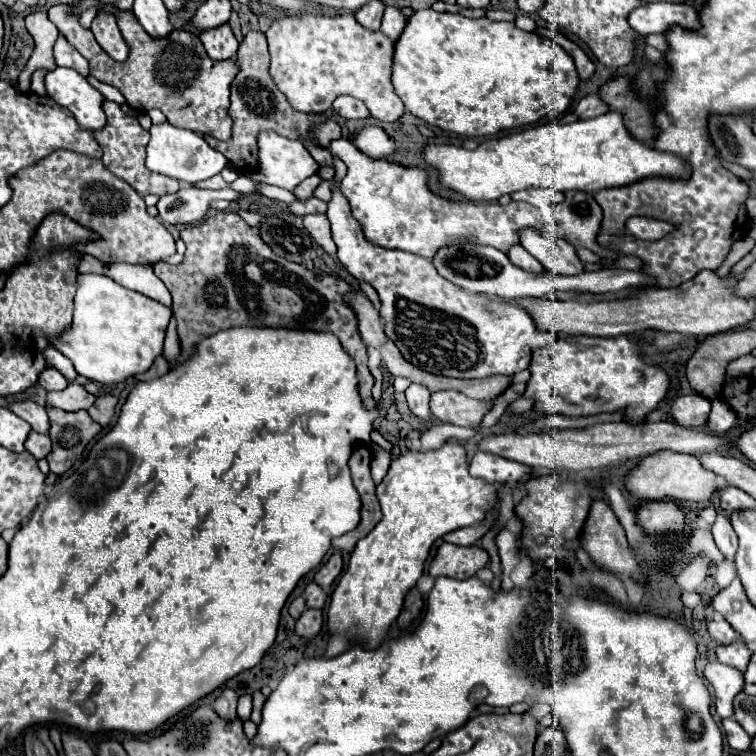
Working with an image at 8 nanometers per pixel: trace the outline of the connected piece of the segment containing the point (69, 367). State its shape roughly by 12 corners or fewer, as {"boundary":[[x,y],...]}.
{"boundary":[[53,346],[44,350],[48,367],[68,380],[78,376],[71,361]]}

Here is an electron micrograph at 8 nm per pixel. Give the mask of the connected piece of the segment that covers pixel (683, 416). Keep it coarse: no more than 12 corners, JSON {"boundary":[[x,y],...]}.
{"boundary":[[692,393],[672,403],[672,417],[684,427],[708,421],[710,399]]}

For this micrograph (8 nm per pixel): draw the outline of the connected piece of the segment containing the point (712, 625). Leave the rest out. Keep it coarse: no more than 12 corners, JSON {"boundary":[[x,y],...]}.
{"boundary":[[724,619],[708,621],[708,633],[718,645],[740,639]]}

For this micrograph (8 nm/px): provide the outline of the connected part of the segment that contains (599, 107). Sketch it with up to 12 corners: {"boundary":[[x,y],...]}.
{"boundary":[[586,95],[574,107],[582,121],[600,117],[608,107],[598,95]]}

